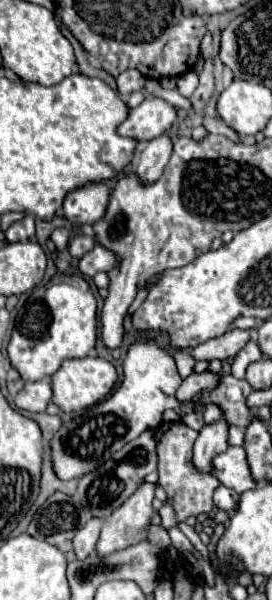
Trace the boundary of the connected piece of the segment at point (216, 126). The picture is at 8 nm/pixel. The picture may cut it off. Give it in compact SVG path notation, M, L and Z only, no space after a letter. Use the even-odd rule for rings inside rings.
M205 117L203 125L209 133L222 134L233 142L240 142L238 134L217 118Z

